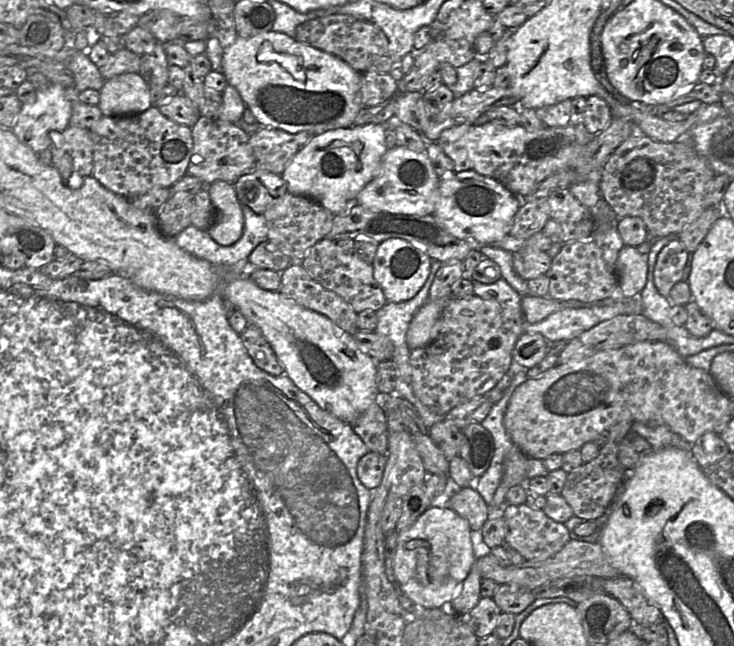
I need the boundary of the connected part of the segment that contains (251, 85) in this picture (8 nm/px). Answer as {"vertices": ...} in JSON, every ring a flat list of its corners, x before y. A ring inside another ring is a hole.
{"vertices":[[270,30,254,36,237,37,231,45,224,48,222,56,222,73,224,74,227,83,237,89,246,107,252,111,256,122,260,123,264,127,273,127,289,133,307,131,312,135,318,135,328,130,352,127,355,117,363,108,360,102,359,90,361,77,358,71,353,69,342,59,313,46,302,43,296,39,293,39,282,32,275,32]]}

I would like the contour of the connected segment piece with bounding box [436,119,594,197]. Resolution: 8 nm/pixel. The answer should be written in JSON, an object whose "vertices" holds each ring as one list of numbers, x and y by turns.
{"vertices":[[577,119,565,127,545,126,536,131,490,121,443,130,436,143,452,161,454,172,474,170,497,180,515,196,525,197,547,177,569,167,592,136]]}

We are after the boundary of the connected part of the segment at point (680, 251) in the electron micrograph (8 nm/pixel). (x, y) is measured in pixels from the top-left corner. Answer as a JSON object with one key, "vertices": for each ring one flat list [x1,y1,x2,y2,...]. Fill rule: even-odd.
{"vertices":[[679,238,663,247,654,266,653,278,657,291,669,297,672,287,682,280,689,252]]}

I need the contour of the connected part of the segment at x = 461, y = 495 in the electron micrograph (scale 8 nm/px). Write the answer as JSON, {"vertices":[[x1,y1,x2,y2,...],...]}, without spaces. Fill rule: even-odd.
{"vertices":[[471,486,455,490,450,497,449,508,465,518,474,531,482,529,491,511,483,497]]}

